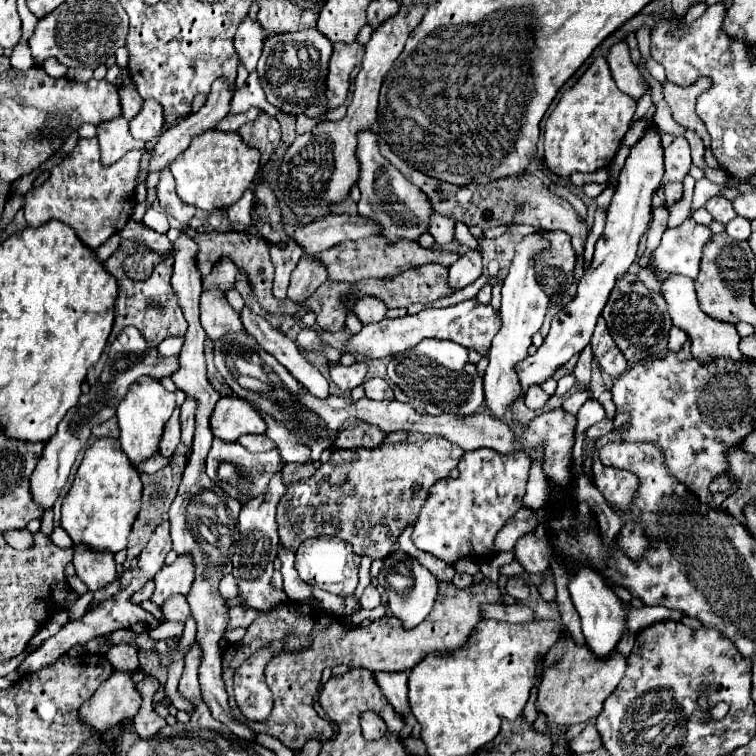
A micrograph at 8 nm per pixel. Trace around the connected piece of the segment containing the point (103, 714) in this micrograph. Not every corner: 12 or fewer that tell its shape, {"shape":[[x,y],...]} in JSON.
{"shape":[[114,671],[80,707],[80,721],[108,731],[140,709],[130,673]]}

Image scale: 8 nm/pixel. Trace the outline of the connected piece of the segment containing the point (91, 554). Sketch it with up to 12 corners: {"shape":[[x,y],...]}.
{"shape":[[74,545],[72,565],[90,591],[118,575],[112,553]]}

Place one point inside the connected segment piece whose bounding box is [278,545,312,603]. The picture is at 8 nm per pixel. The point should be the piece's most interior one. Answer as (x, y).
(298, 591)

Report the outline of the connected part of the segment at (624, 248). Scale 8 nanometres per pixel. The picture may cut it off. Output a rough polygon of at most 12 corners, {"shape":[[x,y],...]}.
{"shape":[[646,129],[620,171],[576,297],[516,365],[522,397],[592,339],[638,255],[664,175],[660,131]]}

